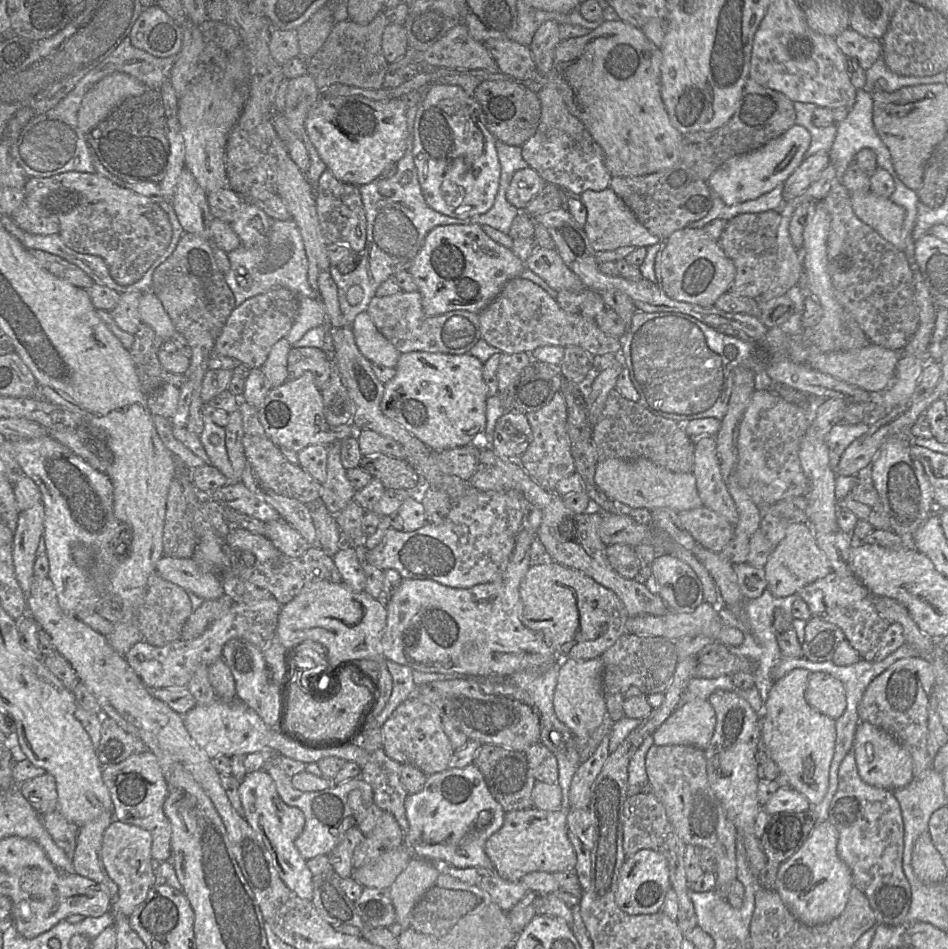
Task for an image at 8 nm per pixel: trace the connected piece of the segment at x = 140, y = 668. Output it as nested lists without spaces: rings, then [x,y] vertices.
[[[274,597],[250,603],[234,603],[223,617],[211,623],[199,637],[175,640],[164,646],[154,646],[142,640],[130,648],[125,659],[143,684],[151,690],[185,687],[199,665],[209,666],[221,658],[224,645],[231,639],[243,640],[263,651],[276,637],[281,608],[282,605]]]

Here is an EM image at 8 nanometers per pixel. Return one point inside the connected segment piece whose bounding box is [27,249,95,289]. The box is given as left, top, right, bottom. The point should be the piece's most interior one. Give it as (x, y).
(56, 265)

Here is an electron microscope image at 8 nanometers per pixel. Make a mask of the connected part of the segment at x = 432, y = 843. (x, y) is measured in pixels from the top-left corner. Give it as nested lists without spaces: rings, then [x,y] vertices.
[[[471,763],[463,768],[447,768],[442,772],[428,775],[423,789],[408,794],[404,802],[409,823],[407,848],[411,857],[436,861],[446,861],[457,868],[483,867],[493,869],[493,864],[485,853],[485,843],[503,825],[505,812],[492,796],[480,770]]]

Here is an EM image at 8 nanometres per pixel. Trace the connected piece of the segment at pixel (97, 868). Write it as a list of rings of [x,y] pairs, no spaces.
[[[112,811],[79,827],[72,858],[76,874],[91,879],[109,895],[112,903],[117,897],[117,885],[109,877],[101,857],[101,844],[104,830],[113,821]]]

